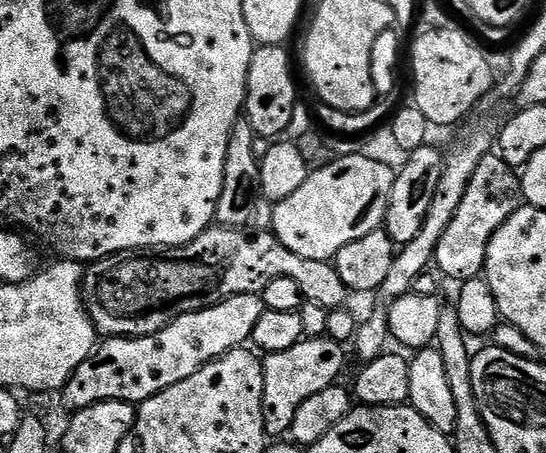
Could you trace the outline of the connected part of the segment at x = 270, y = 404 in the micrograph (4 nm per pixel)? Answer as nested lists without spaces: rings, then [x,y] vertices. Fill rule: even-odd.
[[[310,338],[294,344],[294,348],[286,348],[286,352],[264,354],[264,395],[262,408],[264,409],[264,431],[269,436],[284,436],[291,431],[294,424],[294,412],[310,400],[310,396],[322,392],[322,388],[337,385],[340,373],[344,370],[344,350],[341,343],[333,338]]]

